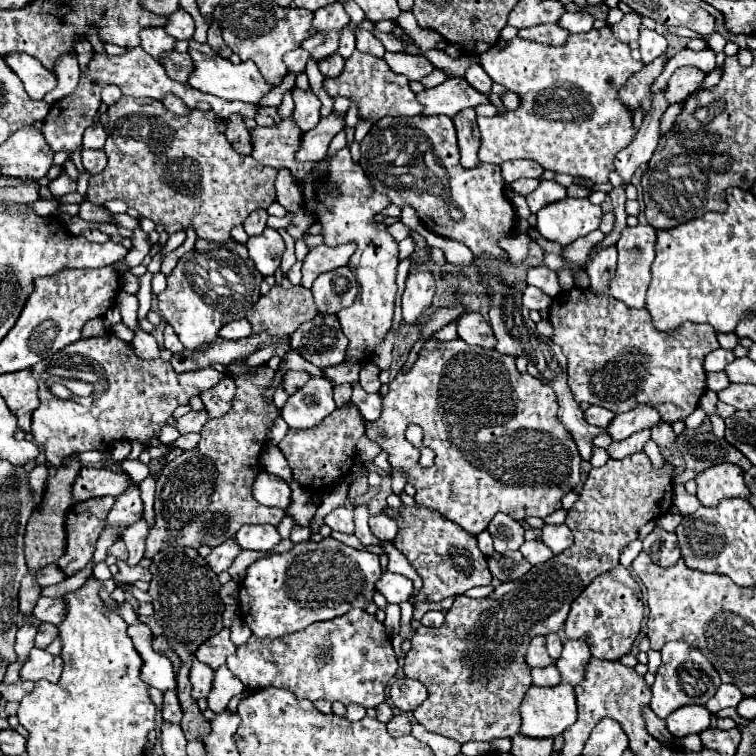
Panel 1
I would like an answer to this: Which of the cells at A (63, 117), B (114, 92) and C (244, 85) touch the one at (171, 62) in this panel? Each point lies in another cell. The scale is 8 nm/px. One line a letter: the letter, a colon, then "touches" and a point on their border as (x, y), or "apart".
A: touches (169, 76)
B: apart
C: touches (193, 67)

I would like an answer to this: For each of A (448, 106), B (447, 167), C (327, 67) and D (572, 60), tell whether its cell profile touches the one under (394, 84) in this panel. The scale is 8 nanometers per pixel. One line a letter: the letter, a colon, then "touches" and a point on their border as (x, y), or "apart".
A: touches (421, 103)
B: touches (397, 115)
C: touches (339, 74)
D: apart

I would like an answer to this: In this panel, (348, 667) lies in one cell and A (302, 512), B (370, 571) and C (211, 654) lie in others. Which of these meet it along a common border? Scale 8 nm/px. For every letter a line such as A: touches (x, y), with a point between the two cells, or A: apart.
A: apart
B: touches (309, 625)
C: touches (230, 655)

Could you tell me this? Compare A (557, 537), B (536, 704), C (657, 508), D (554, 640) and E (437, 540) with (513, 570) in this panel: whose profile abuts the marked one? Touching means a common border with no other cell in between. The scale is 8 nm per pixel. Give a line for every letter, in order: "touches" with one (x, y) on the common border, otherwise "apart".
A: apart
B: apart
C: touches (519, 577)
D: apart
E: touches (488, 567)

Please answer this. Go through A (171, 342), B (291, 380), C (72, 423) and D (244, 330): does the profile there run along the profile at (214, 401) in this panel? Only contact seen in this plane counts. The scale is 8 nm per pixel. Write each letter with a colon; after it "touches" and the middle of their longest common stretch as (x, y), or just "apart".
A: apart
B: apart
C: touches (214, 385)
D: apart

